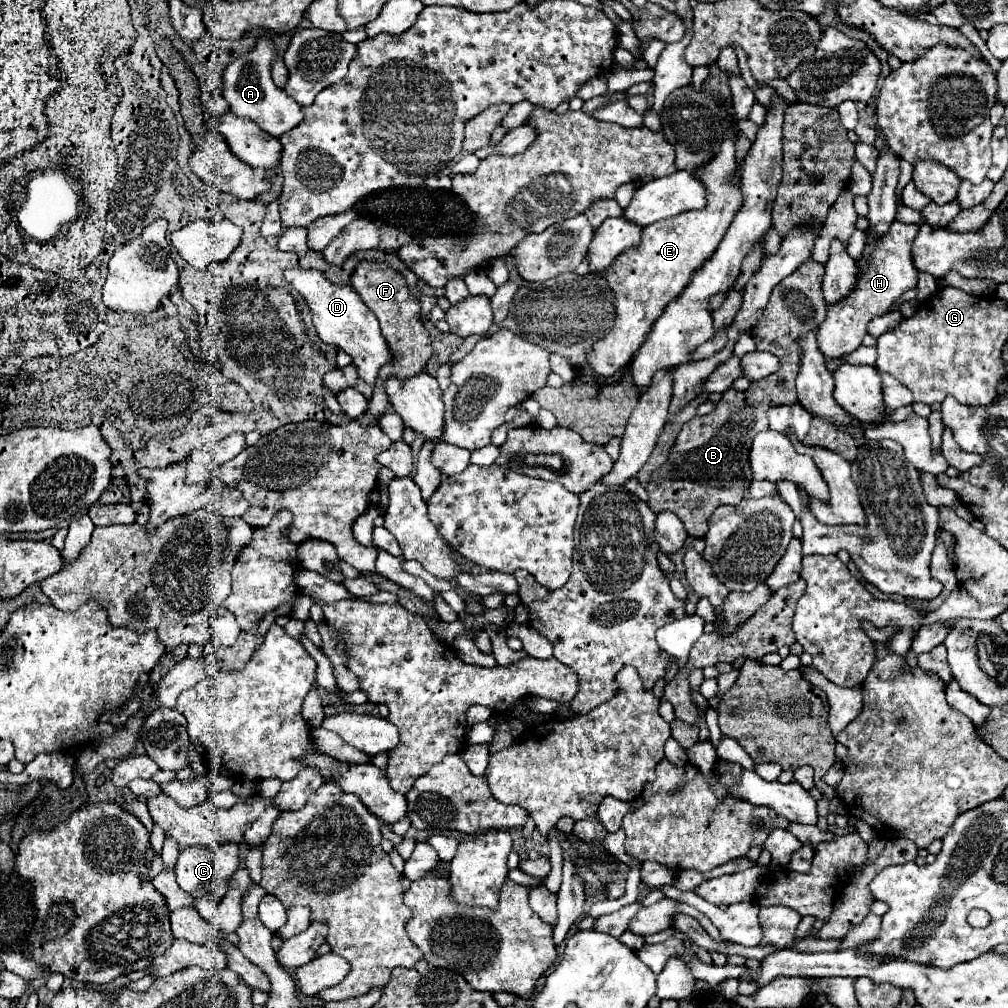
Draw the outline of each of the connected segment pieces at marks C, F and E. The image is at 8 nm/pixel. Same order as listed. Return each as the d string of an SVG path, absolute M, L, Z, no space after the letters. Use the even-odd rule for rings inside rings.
M224 843L216 849L206 849L204 845L196 845L196 847L188 847L180 851L178 861L176 861L178 885L196 897L196 911L200 913L202 919L214 921L214 909L218 901L222 899L222 895L226 893L228 889L226 881L236 871L236 867L238 867L238 845L236 843Z
M364 259L356 265L356 269L352 271L352 277L350 277L350 283L354 285L354 289L360 293L362 301L374 311L374 315L378 317L380 321L380 327L382 327L382 335L386 337L386 343L390 347L390 363L386 363L382 369L380 369L380 375L378 375L378 385L374 389L374 395L368 403L368 415L370 417L380 417L388 407L390 407L390 401L386 397L386 391L384 391L384 379L388 375L394 375L394 377L412 377L414 373L422 371L426 361L430 359L432 355L432 341L430 341L430 335L424 327L424 321L422 321L422 313L420 313L420 299L410 291L406 279L394 269L390 267L388 263L384 261L374 261L374 259Z
M728 131L724 145L720 145L718 157L696 173L708 187L708 203L700 211L688 211L682 215L662 219L654 225L642 229L642 247L632 247L620 253L616 261L606 271L606 281L616 293L616 323L608 335L594 343L594 353L588 355L588 363L594 373L604 377L614 375L620 367L628 365L636 349L644 343L646 335L652 329L652 323L658 319L658 313L672 301L678 291L686 287L690 273L710 257L710 253L722 241L726 229L730 227L736 211L742 203L742 193L736 187L736 159L734 159L732 133Z

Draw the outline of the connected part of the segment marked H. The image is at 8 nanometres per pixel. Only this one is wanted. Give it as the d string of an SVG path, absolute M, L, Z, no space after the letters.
M892 221L890 229L882 235L874 233L874 229L866 231L866 243L858 267L856 287L840 301L828 305L826 321L818 327L818 347L822 349L826 359L838 359L852 353L860 347L868 321L876 315L884 315L892 309L892 305L918 283L918 269L912 263L912 243L920 231L920 225L906 225L900 221Z

